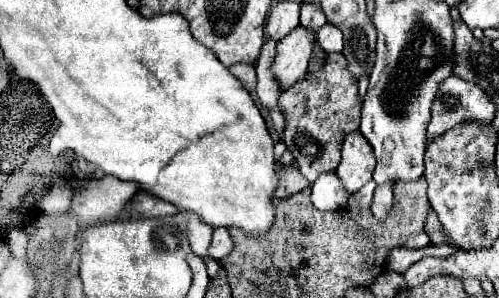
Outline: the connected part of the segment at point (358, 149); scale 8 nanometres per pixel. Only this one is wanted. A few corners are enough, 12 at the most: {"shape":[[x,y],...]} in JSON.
{"shape":[[347,134],[335,174],[347,194],[365,186],[375,168],[371,144]]}

